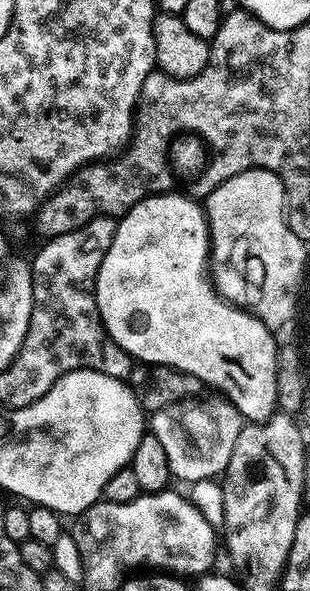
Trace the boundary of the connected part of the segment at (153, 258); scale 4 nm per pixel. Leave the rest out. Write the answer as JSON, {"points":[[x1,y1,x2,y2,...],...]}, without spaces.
{"points":[[165,193,163,195,147,195,138,201,125,215,119,216,114,233,114,241,110,241,110,249,106,249,106,257,102,257,102,265,98,269,96,278,96,304,102,325,106,333,122,350,137,364,154,367,169,367,187,375,198,377,201,384,213,387,213,392,222,393,223,398,229,399,245,420,250,423,266,422,278,411,276,398,278,397,278,381,276,380,276,353,278,342,274,336,273,328,266,326,262,320,254,318,243,307,236,307,233,303,225,301,212,284,210,274,210,240,208,238,208,217,204,214,203,206,187,193]]}

